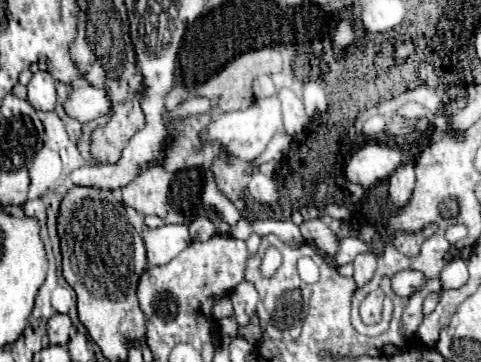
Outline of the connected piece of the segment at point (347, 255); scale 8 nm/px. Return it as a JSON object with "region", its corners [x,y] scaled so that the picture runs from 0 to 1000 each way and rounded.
{"region":[[[719,655],[719,660],[707,660],[703,699],[694,704],[694,721],[699,721],[699,732],[719,732],[719,727],[732,727],[744,699],[765,699],[765,693],[769,693],[769,682],[761,666]]]}

